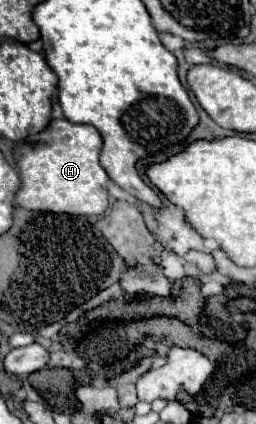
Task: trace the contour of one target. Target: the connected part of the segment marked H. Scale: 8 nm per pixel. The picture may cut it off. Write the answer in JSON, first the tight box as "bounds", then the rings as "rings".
{"bounds":[17,119,109,215],"rings":[[[53,119],[45,131],[29,137],[33,143],[17,147],[21,189],[17,203],[31,211],[67,213],[67,215],[101,215],[109,205],[107,173],[99,165],[103,147],[101,133],[93,125],[77,125],[67,119]]]}

